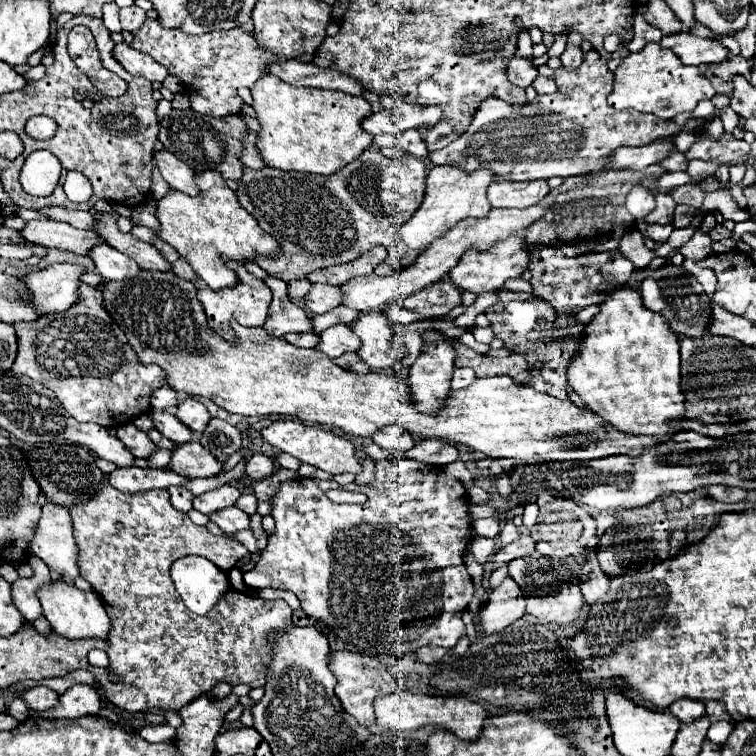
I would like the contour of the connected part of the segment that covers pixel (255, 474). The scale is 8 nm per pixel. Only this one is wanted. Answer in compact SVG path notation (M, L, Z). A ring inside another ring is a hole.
M264 453L252 455L246 461L246 473L252 479L266 479L266 477L270 477L274 473L274 461L268 455L264 455Z

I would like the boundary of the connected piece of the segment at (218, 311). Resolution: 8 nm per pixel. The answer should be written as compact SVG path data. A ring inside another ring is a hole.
M228 261L228 267L236 271L236 275L240 277L240 283L236 287L226 287L226 289L220 289L220 291L214 291L210 287L204 287L198 291L198 299L206 311L206 317L208 317L208 325L222 337L226 337L230 343L234 343L234 329L230 327L230 321L236 321L244 327L256 327L256 325L264 325L266 323L266 315L268 315L268 307L270 307L270 299L272 299L272 291L270 287L256 279L254 275L250 275L246 271L246 267L242 263L236 263L236 261Z

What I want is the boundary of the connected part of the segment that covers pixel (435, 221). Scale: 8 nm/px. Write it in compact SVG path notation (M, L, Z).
M442 165L434 167L426 179L426 193L422 205L410 217L408 223L400 227L400 239L408 249L424 249L434 239L446 235L458 221L466 217L486 217L492 209L486 199L486 189L492 183L492 171L480 169L474 173L464 173L456 167Z

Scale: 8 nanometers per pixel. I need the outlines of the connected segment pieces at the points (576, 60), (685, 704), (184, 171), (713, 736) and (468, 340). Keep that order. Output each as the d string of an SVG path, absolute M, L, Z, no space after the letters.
M568 45L566 51L560 55L562 67L568 67L568 69L578 67L578 65L582 63L582 55L584 55L584 53L580 51L580 47L572 47L572 45Z
M680 699L680 701L674 701L668 711L672 715L676 715L680 721L688 723L688 721L694 721L696 717L704 715L704 703L698 703L698 701L692 701L692 699Z
M166 149L158 151L158 153L154 155L154 163L160 167L162 177L168 181L168 185L170 185L172 189L182 191L182 193L192 195L192 197L202 193L202 191L198 189L196 181L194 181L194 177L196 177L194 169L190 169L184 161L176 159L170 151L166 151Z
M716 721L708 729L708 739L714 741L714 743L718 743L718 745L722 745L730 737L732 729L734 729L734 723L732 721Z
M471 332L462 334L458 340L466 346L472 347L472 349L474 349L474 351L478 351L478 353L486 353L486 351L490 349L489 345L482 345L482 343L478 343Z

